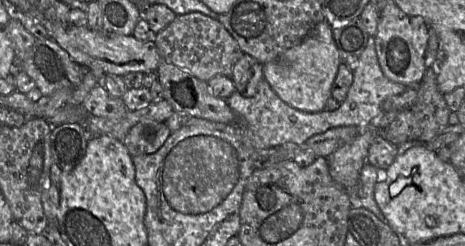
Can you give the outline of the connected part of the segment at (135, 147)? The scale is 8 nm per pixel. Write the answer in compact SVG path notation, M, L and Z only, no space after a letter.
M143 119L129 130L123 143L132 157L153 154L162 147L170 134L165 122Z

